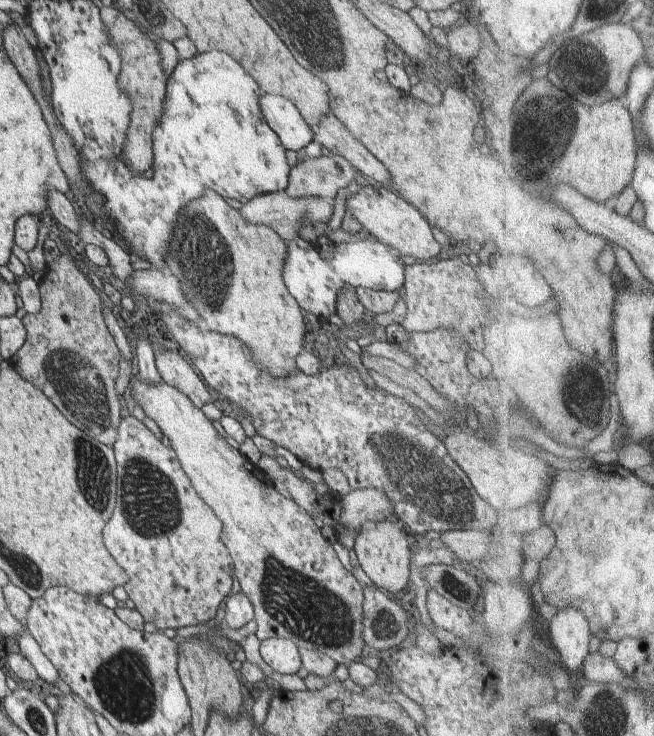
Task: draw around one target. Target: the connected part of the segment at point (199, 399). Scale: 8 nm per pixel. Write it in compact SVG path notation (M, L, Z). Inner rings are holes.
M168 349L160 350L155 356L155 363L162 380L171 384L180 392L186 394L186 396L194 403L194 406L201 409L204 404L214 400L214 392L210 388L206 387L204 382L200 380L198 374L196 374L192 369L192 363L182 352L177 354L176 352Z

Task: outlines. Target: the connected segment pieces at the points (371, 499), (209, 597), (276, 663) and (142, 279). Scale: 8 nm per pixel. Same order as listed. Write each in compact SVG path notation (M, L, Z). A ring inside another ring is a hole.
M351 489L347 496L341 500L341 513L339 521L343 529L335 533L336 541L342 546L346 546L348 550L355 548L355 538L361 526L373 523L374 521L382 521L386 518L392 518L393 502L378 489Z
M130 415L121 420L114 442L114 456L118 462L116 506L110 522L104 527L103 541L112 558L128 575L129 581L124 588L135 609L145 622L152 622L160 631L218 621L220 604L232 590L231 574L235 570L221 539L223 522L194 490L175 450L158 440L136 417Z
M274 637L261 641L260 654L263 661L280 674L296 674L303 664L299 648L294 641Z
M147 269L134 271L124 286L136 294L154 297L159 302L172 304L175 309L185 308L185 294L181 288L180 281L174 275L164 270Z

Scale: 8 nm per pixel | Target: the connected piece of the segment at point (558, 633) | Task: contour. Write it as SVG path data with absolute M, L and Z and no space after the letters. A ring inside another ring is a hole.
M580 608L561 609L552 619L552 637L566 668L584 669L591 655L593 628L588 615Z

